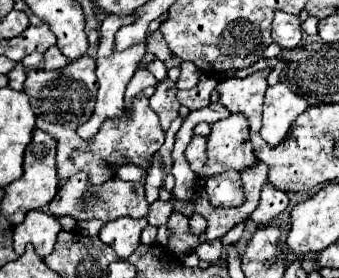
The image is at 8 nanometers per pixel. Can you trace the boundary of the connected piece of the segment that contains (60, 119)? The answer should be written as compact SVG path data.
M91 56L69 62L65 68L59 70L33 68L25 80L25 92L29 94L31 108L37 116L37 128L57 140L57 174L61 184L81 170L89 174L91 184L103 184L105 180L115 178L117 170L125 164L135 164L145 170L149 166L149 160L153 160L155 152L165 140L159 118L149 108L149 98L143 92L133 98L131 108L125 110L121 120L105 120L105 124L99 128L97 136L89 144L85 144L81 136L77 136L77 128L85 124L85 120L89 120L89 116L93 114L97 94L95 58Z

